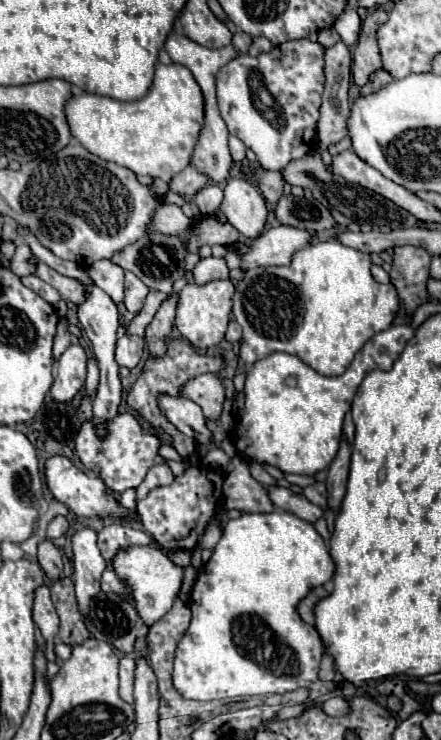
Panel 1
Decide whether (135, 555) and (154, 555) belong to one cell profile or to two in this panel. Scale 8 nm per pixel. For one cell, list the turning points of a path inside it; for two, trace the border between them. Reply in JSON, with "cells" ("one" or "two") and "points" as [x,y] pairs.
{"cells":"one","points":[[144,551]]}

